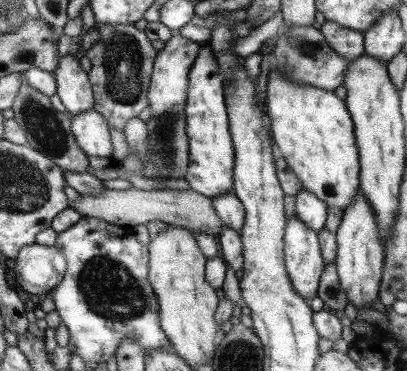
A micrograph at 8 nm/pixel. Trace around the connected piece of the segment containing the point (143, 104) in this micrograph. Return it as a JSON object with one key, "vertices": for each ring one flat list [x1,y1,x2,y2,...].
{"vertices":[[96,23,94,31,100,33,100,38,85,51,84,59,93,85,93,109,103,114,114,129,122,132,128,121,138,117,151,103,148,92,157,51,147,33,132,24]]}

